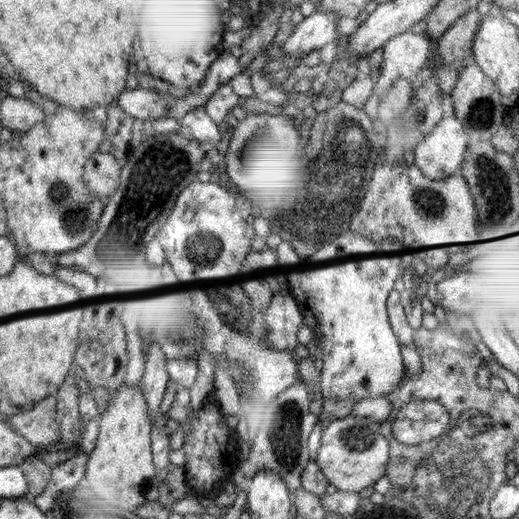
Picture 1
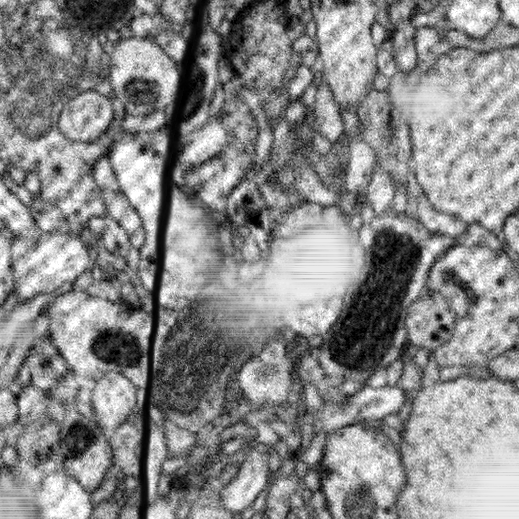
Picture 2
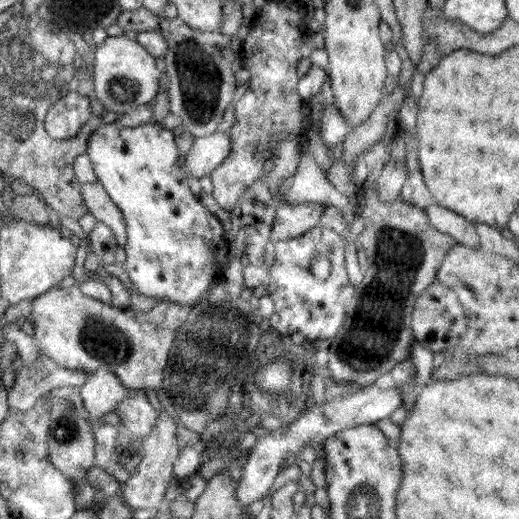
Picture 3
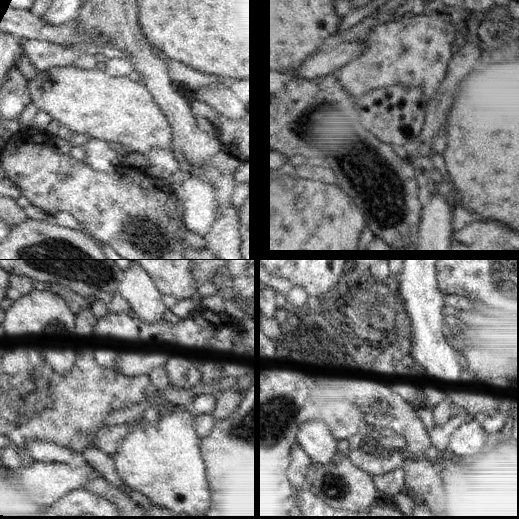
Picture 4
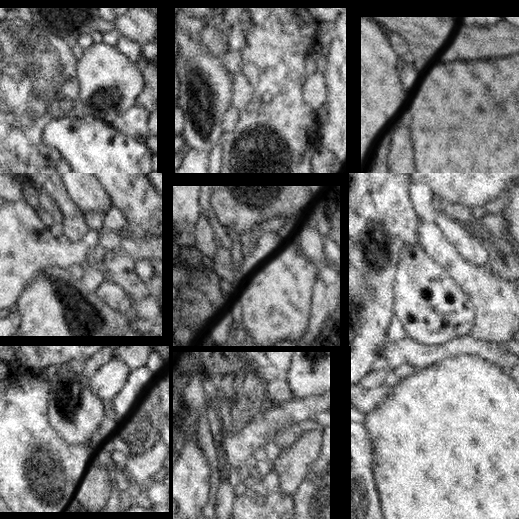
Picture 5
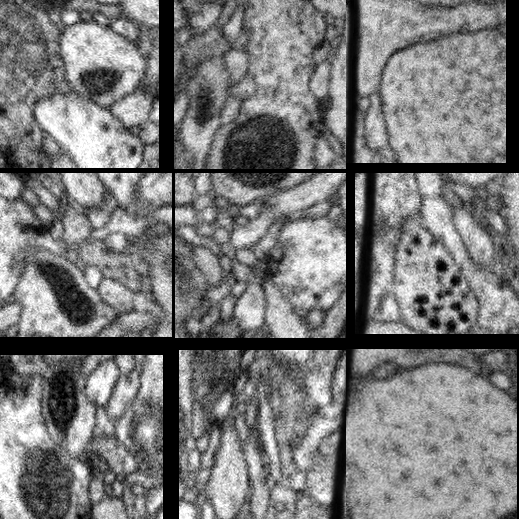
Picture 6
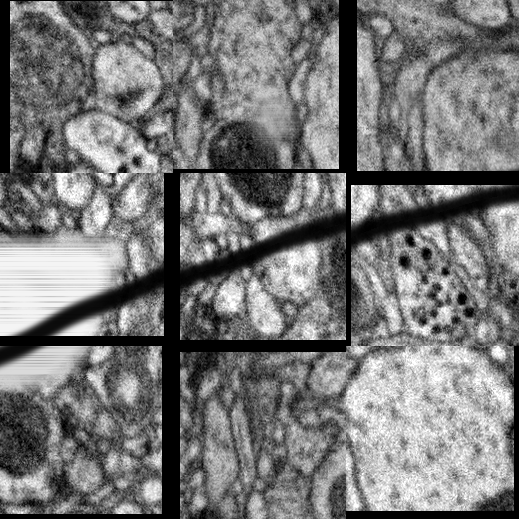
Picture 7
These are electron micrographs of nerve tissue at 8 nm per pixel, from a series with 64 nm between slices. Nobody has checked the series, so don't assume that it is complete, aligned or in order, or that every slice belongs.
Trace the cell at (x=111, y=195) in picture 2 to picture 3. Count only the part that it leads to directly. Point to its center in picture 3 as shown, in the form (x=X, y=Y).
(x=99, y=205)

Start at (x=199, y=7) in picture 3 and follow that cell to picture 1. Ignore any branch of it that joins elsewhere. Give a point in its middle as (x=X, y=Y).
(x=268, y=502)

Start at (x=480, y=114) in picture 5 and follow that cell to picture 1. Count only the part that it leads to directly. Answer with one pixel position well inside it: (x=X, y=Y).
(x=7, y=336)

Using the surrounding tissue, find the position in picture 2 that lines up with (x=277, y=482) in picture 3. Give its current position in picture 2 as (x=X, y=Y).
(x=269, y=481)

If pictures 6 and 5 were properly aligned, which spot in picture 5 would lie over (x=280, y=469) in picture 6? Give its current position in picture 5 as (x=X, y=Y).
(x=241, y=454)

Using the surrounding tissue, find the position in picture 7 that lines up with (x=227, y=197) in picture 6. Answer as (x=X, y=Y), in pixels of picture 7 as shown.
(x=235, y=209)

